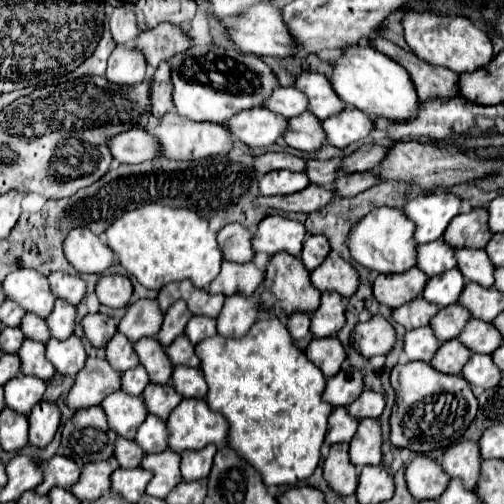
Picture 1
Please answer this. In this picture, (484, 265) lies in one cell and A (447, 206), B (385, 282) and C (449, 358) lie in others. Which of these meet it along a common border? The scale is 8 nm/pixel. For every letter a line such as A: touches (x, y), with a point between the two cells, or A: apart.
A: apart
B: apart
C: apart

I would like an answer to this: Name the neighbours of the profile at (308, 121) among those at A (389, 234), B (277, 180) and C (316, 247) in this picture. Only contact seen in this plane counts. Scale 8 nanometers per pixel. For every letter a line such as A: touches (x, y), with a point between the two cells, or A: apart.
A: apart
B: apart
C: apart

